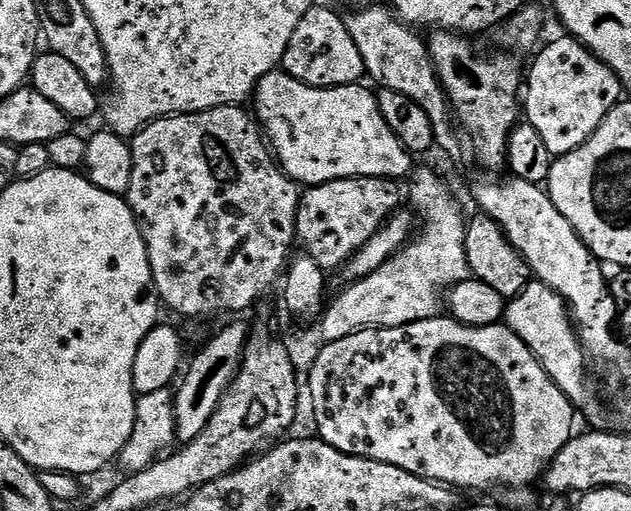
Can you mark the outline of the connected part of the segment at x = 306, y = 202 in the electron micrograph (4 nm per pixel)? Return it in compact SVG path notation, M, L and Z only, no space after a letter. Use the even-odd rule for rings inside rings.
M355 176L352 180L312 185L297 207L296 239L320 268L340 269L398 211L400 204L397 203L403 196L397 193L397 186L381 176Z

